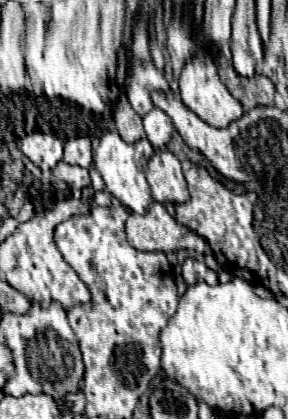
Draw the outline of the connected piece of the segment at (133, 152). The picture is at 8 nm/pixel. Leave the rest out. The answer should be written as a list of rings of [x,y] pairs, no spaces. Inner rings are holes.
[[[105,133],[101,137],[101,145],[93,155],[93,165],[101,173],[107,185],[107,191],[135,213],[145,213],[149,203],[153,201],[149,183],[145,179],[145,163],[147,163],[147,155],[145,155],[143,143],[141,141],[125,143],[117,133]]]

